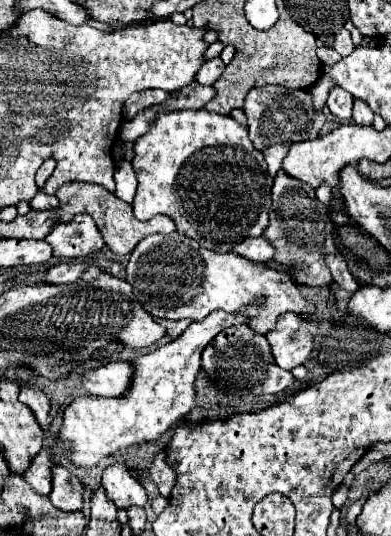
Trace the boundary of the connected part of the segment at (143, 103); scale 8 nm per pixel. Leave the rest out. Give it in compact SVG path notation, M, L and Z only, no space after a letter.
M158 89L136 92L125 102L125 119L127 119L127 117L132 119L135 114L141 112L143 108L148 108L153 106L153 104L161 104L161 102L167 100L167 98L169 98L169 92Z

